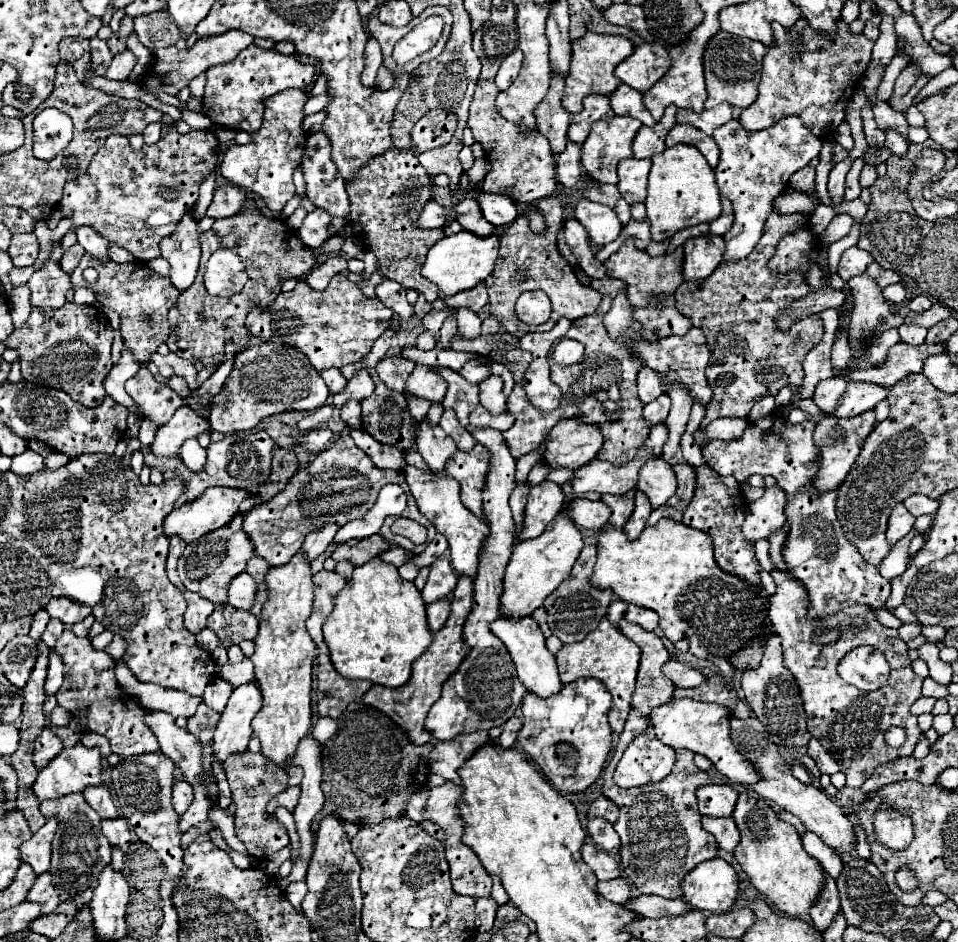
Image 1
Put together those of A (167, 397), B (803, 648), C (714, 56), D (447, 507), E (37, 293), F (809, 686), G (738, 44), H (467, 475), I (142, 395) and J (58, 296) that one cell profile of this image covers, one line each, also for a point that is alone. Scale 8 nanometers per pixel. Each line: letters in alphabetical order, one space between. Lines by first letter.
A I
B F
C G
D
E J
H

